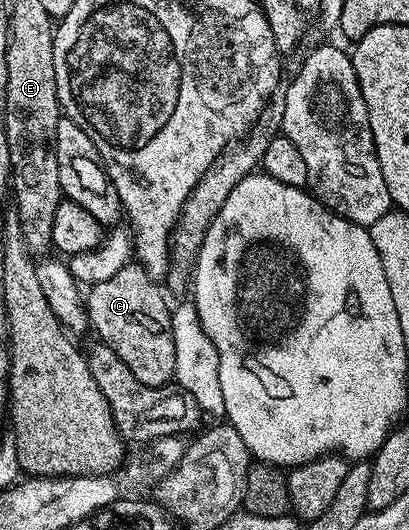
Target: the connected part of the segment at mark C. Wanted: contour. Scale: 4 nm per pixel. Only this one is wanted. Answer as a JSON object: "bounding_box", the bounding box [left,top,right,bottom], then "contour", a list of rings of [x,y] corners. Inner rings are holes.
{"bounding_box":[85,260,176,386],"contour":[[[131,260],[116,276],[101,284],[89,287],[85,295],[89,329],[95,330],[97,341],[103,342],[128,368],[140,384],[163,386],[174,378],[176,344],[174,343],[174,318],[163,287],[137,261]]]}

